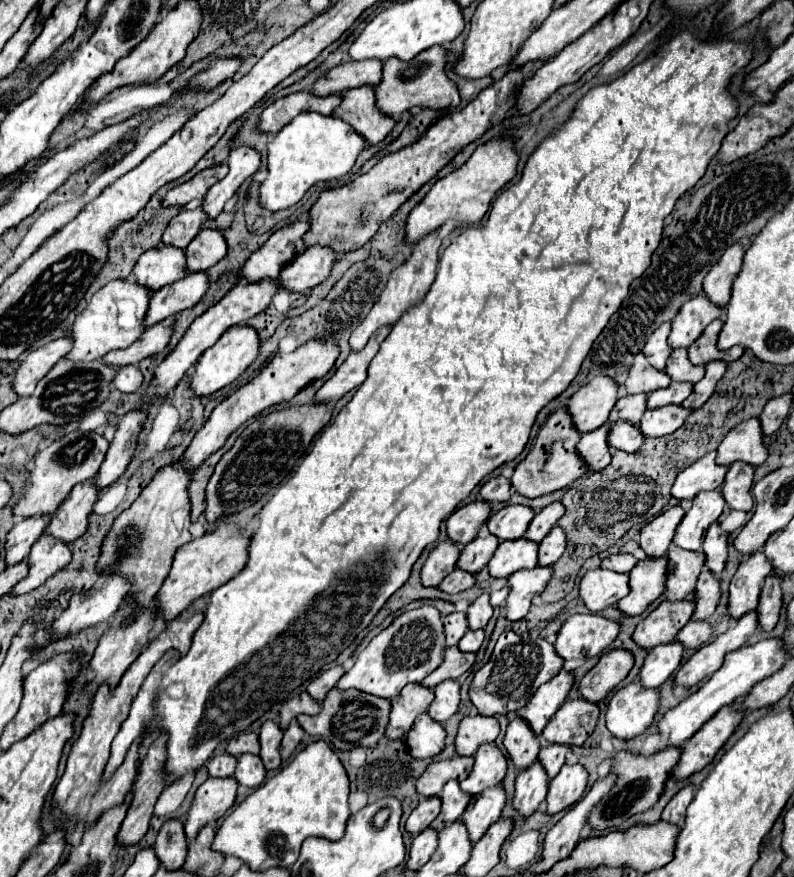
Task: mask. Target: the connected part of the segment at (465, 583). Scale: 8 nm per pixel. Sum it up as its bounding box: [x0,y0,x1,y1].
[440,570,474,594]

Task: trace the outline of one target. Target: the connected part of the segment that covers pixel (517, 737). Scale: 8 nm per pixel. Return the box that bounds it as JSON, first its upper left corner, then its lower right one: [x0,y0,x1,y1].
[504,718,540,770]

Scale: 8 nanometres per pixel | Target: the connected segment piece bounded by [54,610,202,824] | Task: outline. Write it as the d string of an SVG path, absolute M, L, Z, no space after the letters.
M194 610L192 616L188 620L170 620L166 622L166 628L150 642L150 646L144 648L144 652L138 656L138 660L134 660L134 664L126 670L126 674L122 676L122 680L118 682L118 686L114 690L108 688L108 684L102 684L94 696L92 702L92 710L90 716L84 722L82 734L76 740L76 744L72 746L72 752L68 756L68 764L66 764L66 772L62 776L62 780L56 786L54 792L54 800L56 800L56 808L54 814L58 818L76 818L76 820L84 820L86 824L94 824L98 820L98 816L112 808L118 806L126 800L134 780L136 780L136 772L138 772L138 760L140 760L140 738L134 740L134 744L130 746L122 766L108 778L102 780L102 772L106 768L108 756L110 756L110 744L114 740L114 736L120 730L120 724L126 720L128 712L130 712L130 704L138 694L140 684L144 682L144 678L148 676L150 668L162 658L164 652L168 650L178 650L180 656L184 656L184 652L188 652L190 648L190 640L192 640L192 632L196 632L196 628L202 624L202 612Z

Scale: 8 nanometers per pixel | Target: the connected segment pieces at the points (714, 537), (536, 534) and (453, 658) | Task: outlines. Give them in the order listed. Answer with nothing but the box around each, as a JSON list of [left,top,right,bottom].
[[702,522,728,574],[524,502,564,542],[420,646,476,688]]

